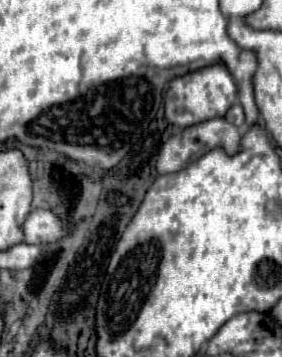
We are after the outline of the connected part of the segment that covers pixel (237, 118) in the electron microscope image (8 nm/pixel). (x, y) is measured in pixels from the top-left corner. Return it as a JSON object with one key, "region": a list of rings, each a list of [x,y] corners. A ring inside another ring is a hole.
{"region":[[[236,102],[234,106],[230,106],[230,110],[226,112],[226,116],[224,116],[230,124],[234,124],[234,126],[242,126],[244,124],[244,112],[242,112],[242,106]]]}

